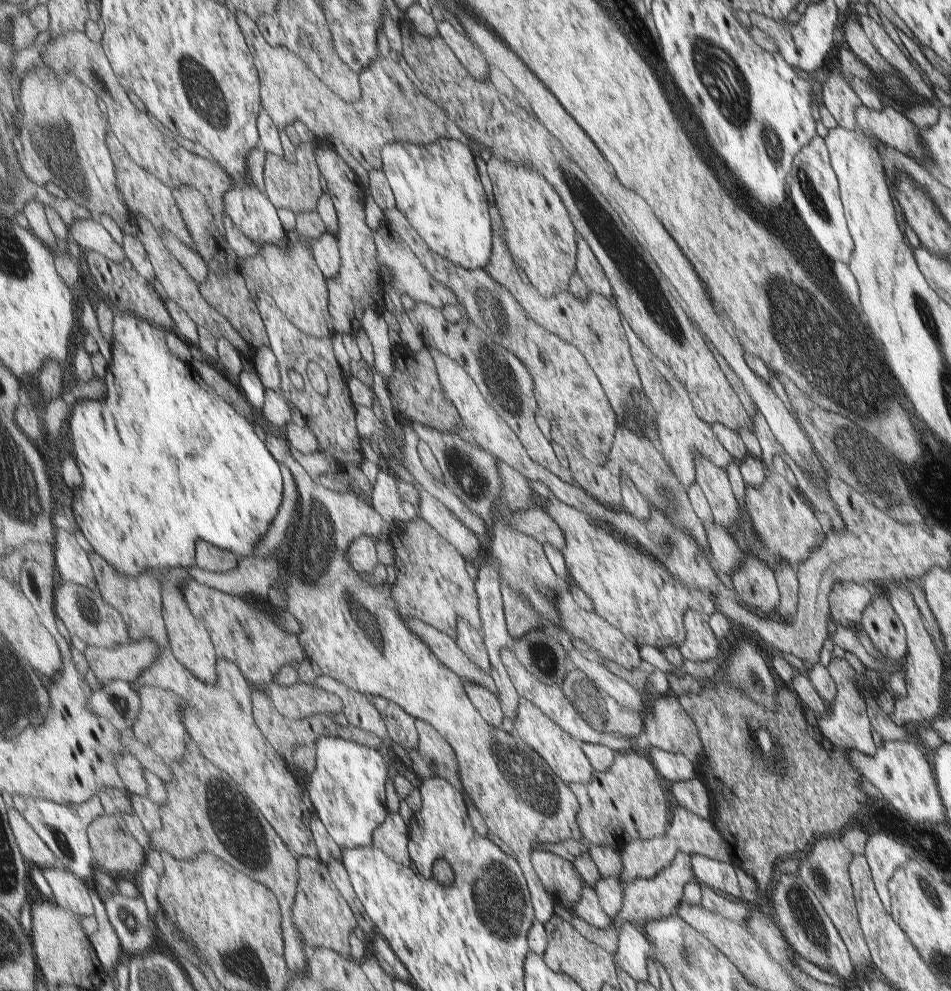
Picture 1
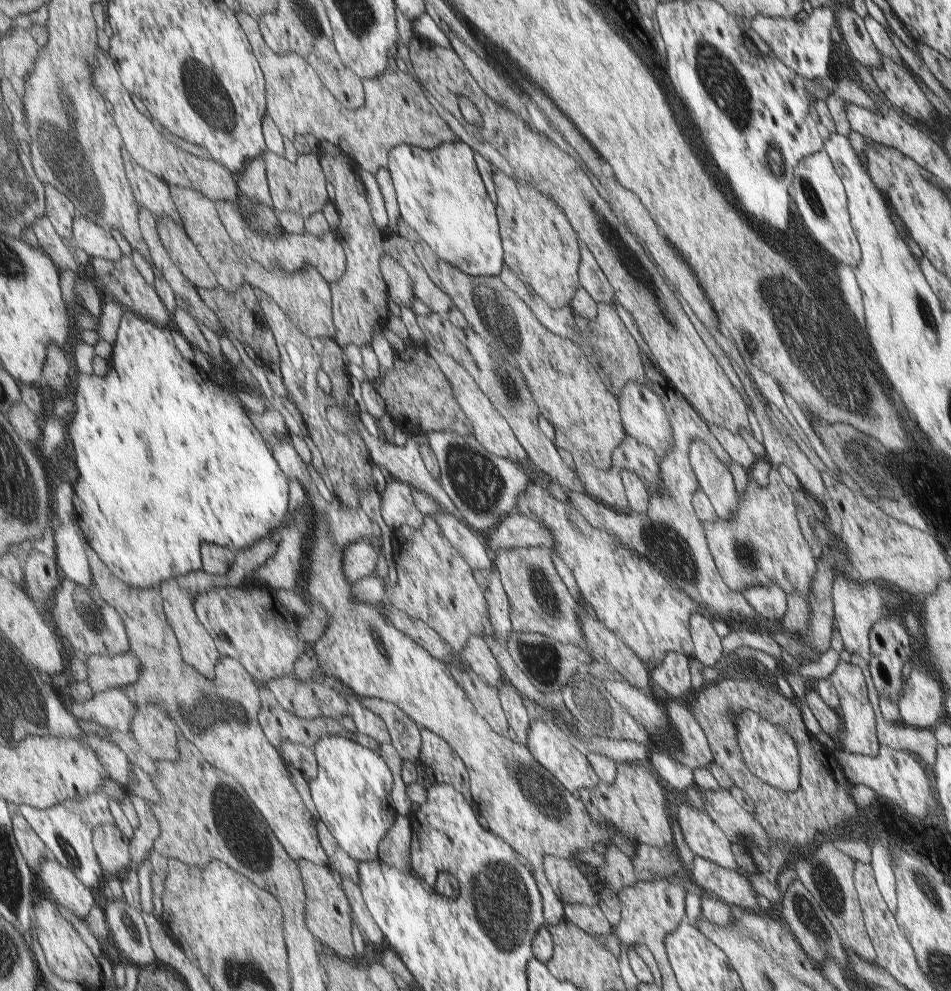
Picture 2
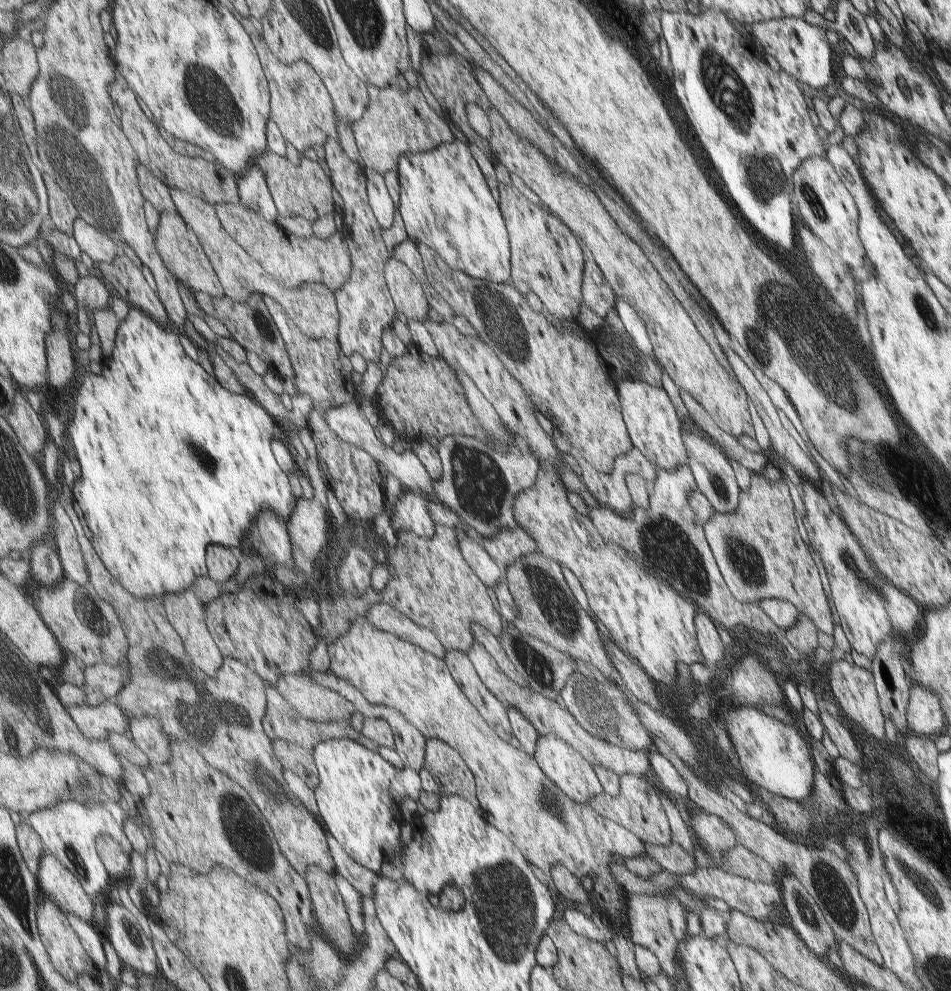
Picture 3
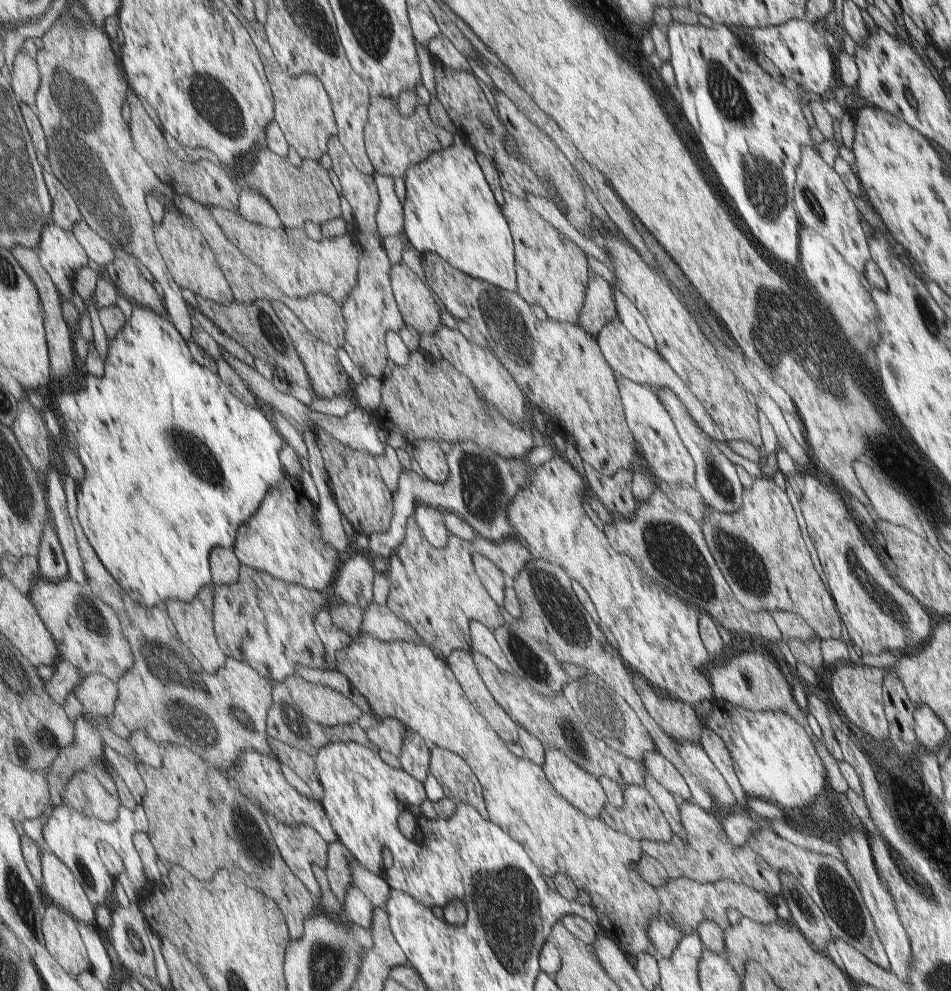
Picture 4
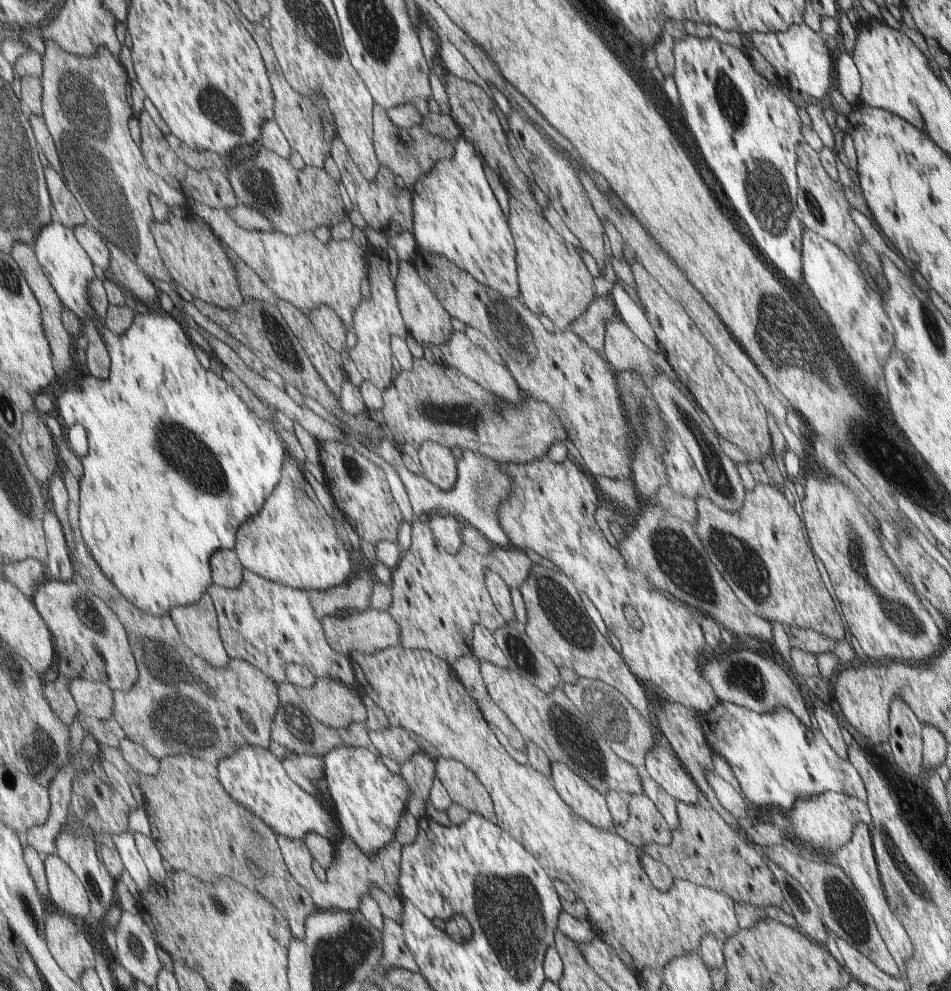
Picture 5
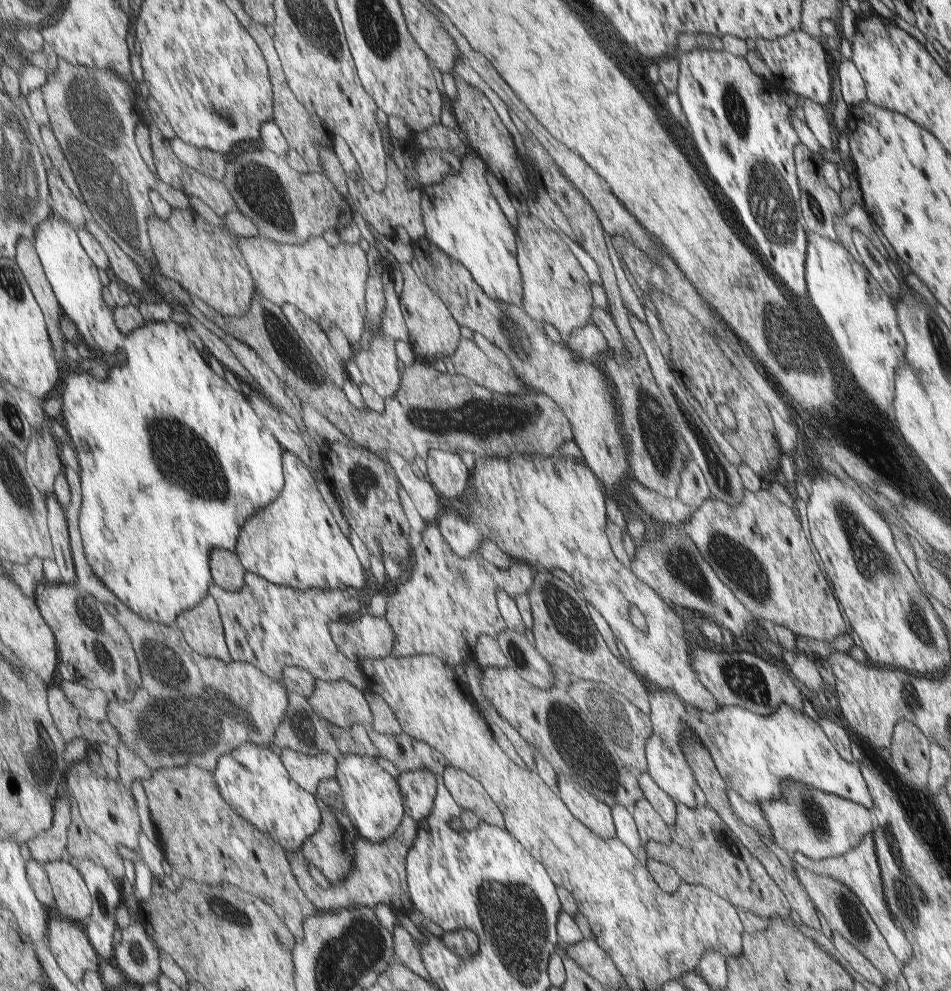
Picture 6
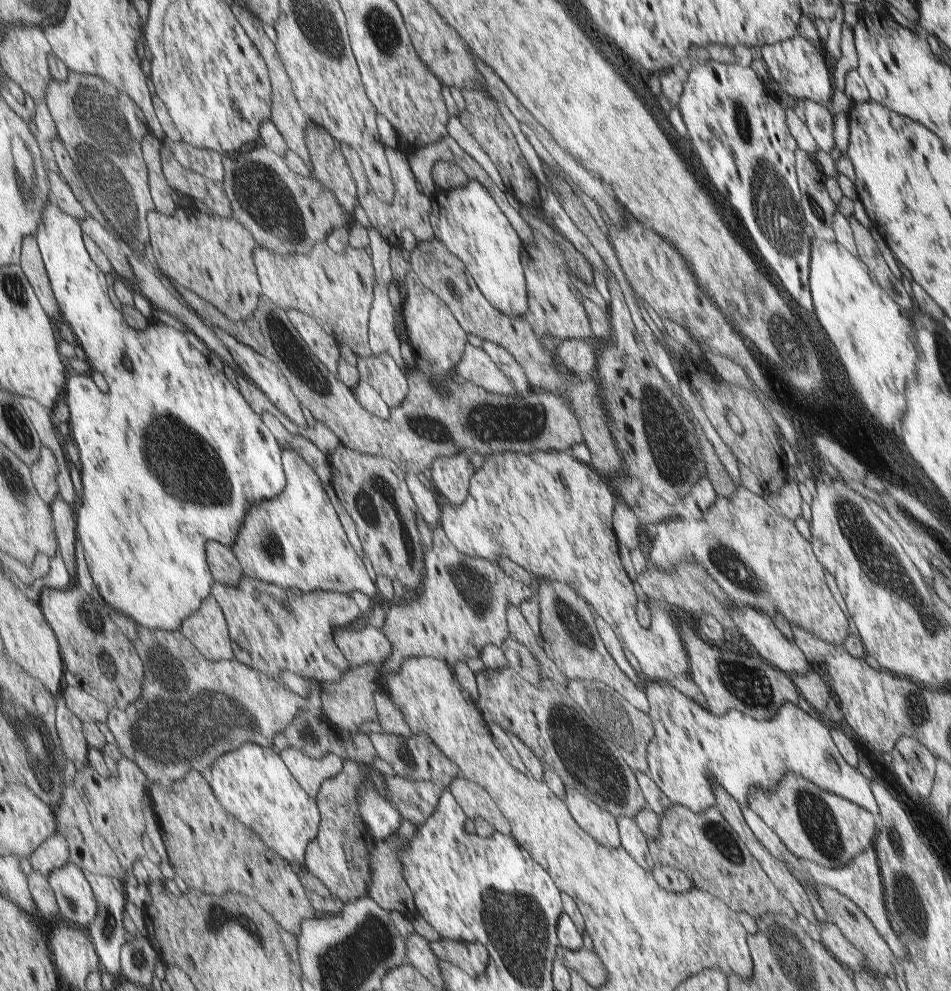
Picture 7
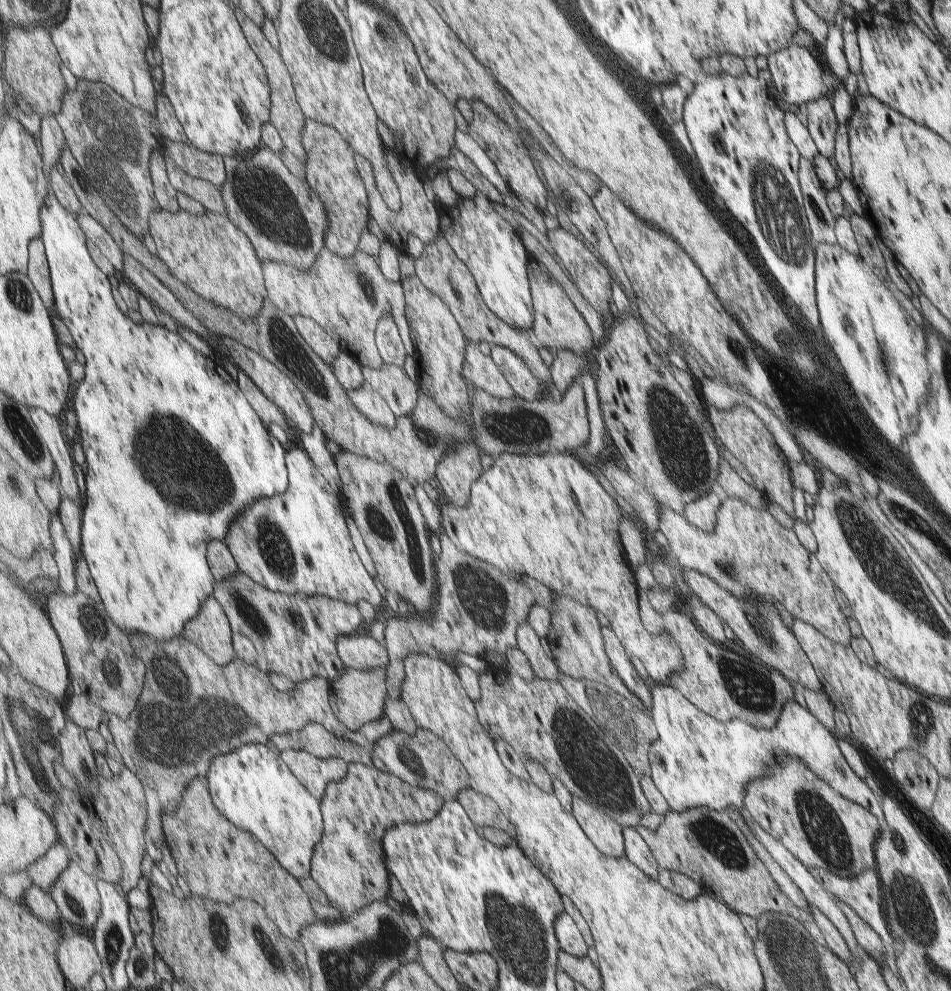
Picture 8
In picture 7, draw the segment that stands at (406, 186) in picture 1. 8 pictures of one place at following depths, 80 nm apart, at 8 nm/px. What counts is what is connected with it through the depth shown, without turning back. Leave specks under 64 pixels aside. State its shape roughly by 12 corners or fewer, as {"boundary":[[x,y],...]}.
{"boundary":[[479,182],[432,200],[432,223],[506,315],[529,312],[524,243]]}

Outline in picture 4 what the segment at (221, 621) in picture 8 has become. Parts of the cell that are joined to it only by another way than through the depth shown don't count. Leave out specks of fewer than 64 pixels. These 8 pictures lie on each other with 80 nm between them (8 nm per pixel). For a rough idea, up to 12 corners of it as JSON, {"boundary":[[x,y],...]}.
{"boundary":[[215,596],[169,602],[182,641],[210,673],[228,655],[219,644]]}

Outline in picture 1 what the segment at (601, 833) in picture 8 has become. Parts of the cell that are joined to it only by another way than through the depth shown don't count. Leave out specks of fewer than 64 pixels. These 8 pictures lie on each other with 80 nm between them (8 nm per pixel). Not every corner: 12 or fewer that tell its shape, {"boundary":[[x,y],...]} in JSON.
{"boundary":[[531,701],[517,735],[566,784],[587,784],[592,766],[572,734]]}

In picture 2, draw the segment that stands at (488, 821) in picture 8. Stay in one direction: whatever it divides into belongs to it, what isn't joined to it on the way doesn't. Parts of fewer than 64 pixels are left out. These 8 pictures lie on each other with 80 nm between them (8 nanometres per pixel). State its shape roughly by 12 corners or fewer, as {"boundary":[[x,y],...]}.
{"boundary":[[421,730],[420,764],[473,802],[470,772],[442,736]]}

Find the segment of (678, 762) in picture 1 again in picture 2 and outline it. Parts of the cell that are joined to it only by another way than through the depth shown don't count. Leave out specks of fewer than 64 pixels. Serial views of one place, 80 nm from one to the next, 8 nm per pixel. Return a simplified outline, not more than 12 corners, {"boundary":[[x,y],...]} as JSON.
{"boundary":[[653,752],[648,761],[661,782],[684,792],[694,781],[686,766]]}

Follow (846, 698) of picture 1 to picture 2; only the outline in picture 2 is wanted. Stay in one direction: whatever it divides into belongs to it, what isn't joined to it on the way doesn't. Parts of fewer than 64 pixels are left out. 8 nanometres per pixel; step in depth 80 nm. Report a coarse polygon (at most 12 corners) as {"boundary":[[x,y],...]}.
{"boundary":[[838,660],[828,677],[845,735],[837,746],[871,756],[875,717],[858,666]]}

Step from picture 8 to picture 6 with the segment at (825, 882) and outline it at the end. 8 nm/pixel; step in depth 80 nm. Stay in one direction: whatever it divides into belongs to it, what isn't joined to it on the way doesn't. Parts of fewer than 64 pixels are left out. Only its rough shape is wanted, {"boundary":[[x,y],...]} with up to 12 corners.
{"boundary":[[874,840],[853,854],[789,854],[809,872],[848,888],[904,966],[911,948],[882,889]]}

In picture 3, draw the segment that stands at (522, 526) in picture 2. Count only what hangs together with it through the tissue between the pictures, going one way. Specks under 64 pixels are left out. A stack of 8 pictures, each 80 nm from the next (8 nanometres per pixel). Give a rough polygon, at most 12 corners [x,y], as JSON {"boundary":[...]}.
{"boundary":[[521,526],[477,542],[488,548],[504,572],[538,551],[536,540]]}

